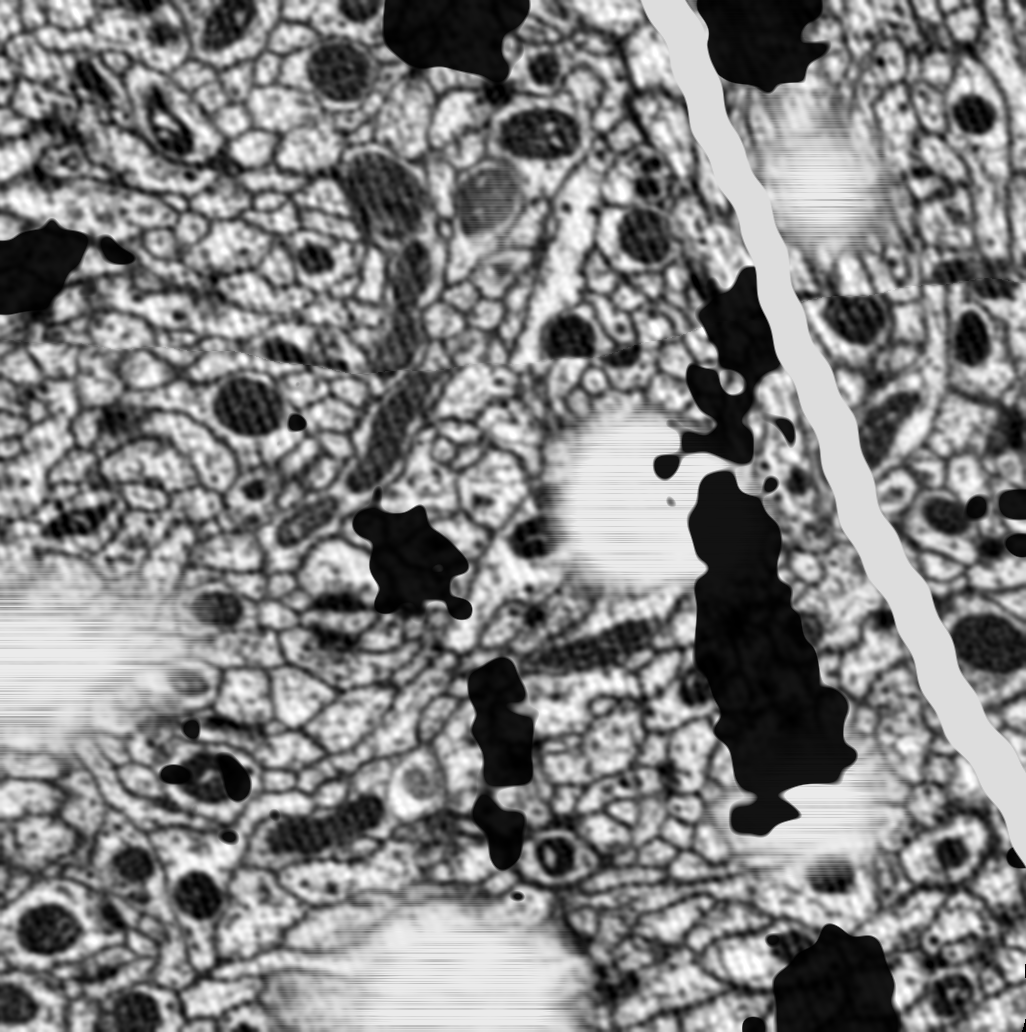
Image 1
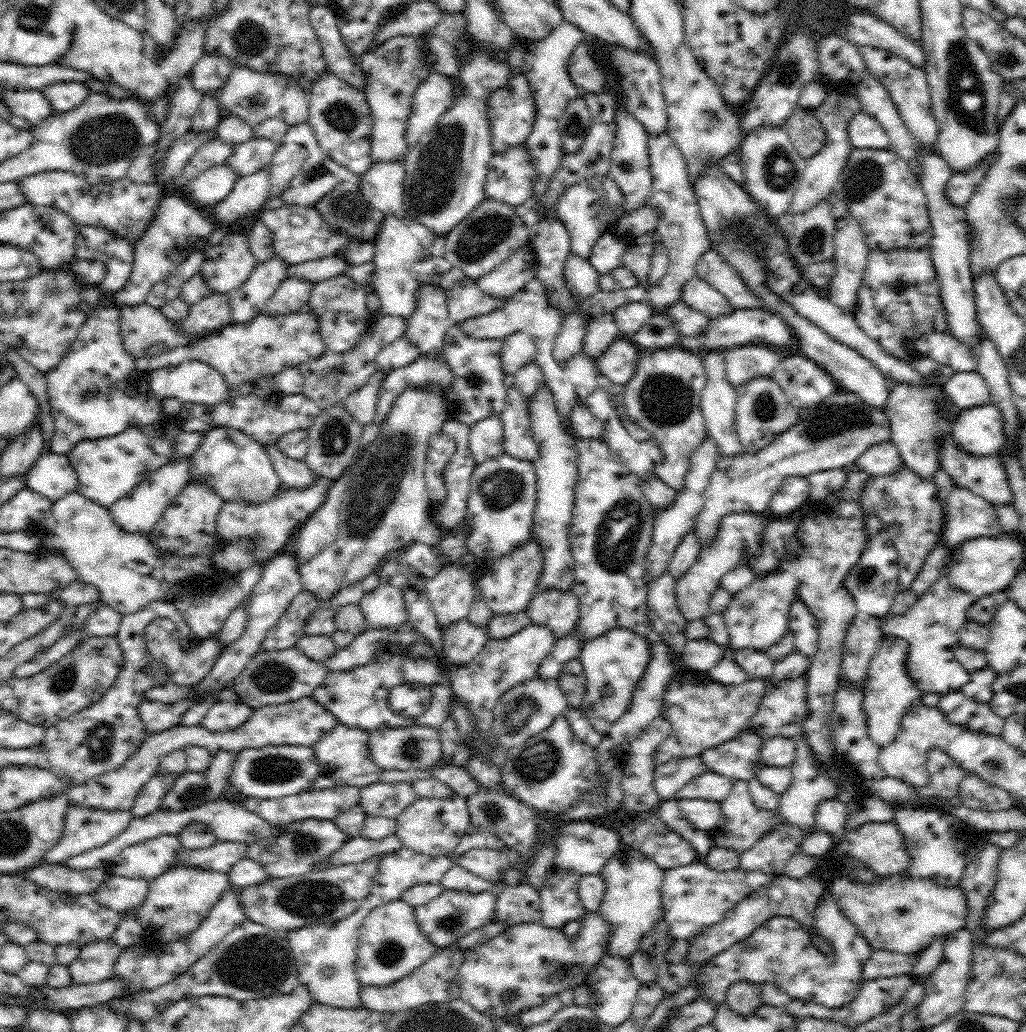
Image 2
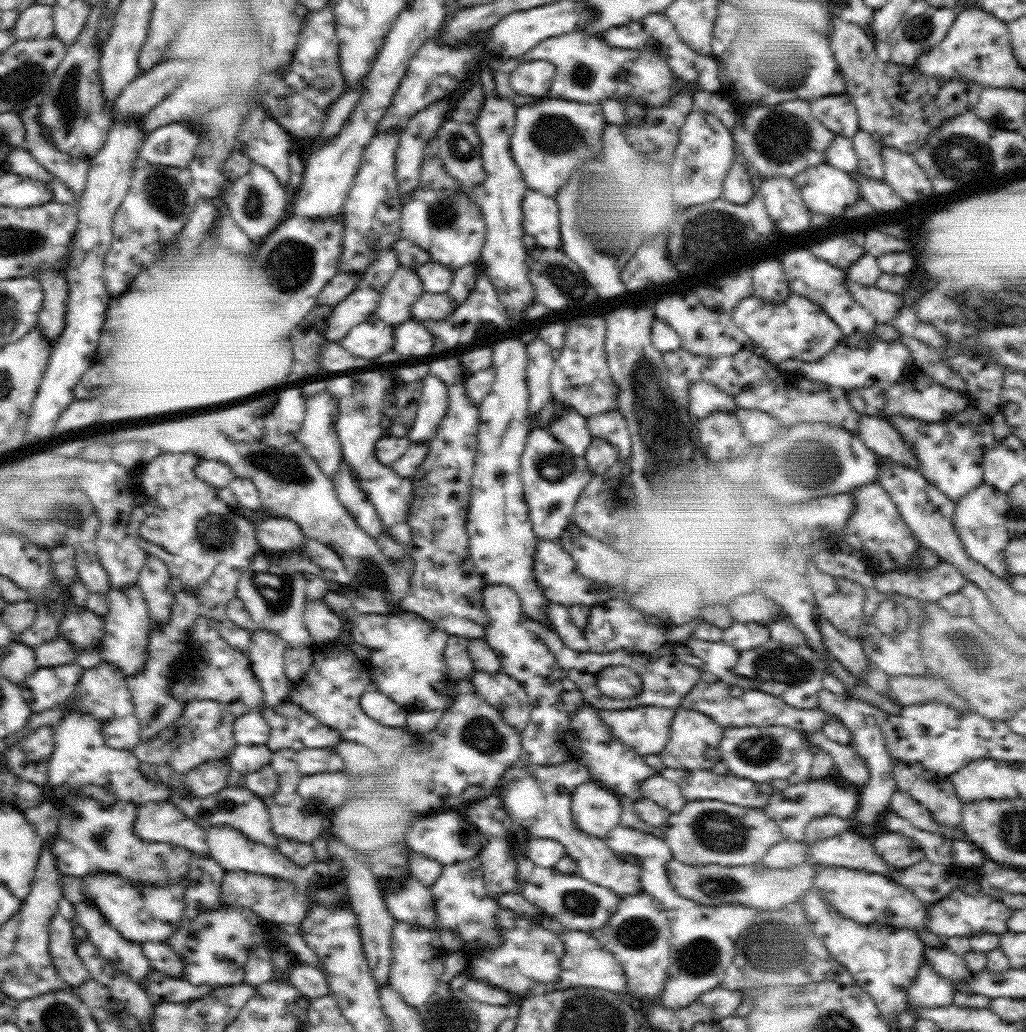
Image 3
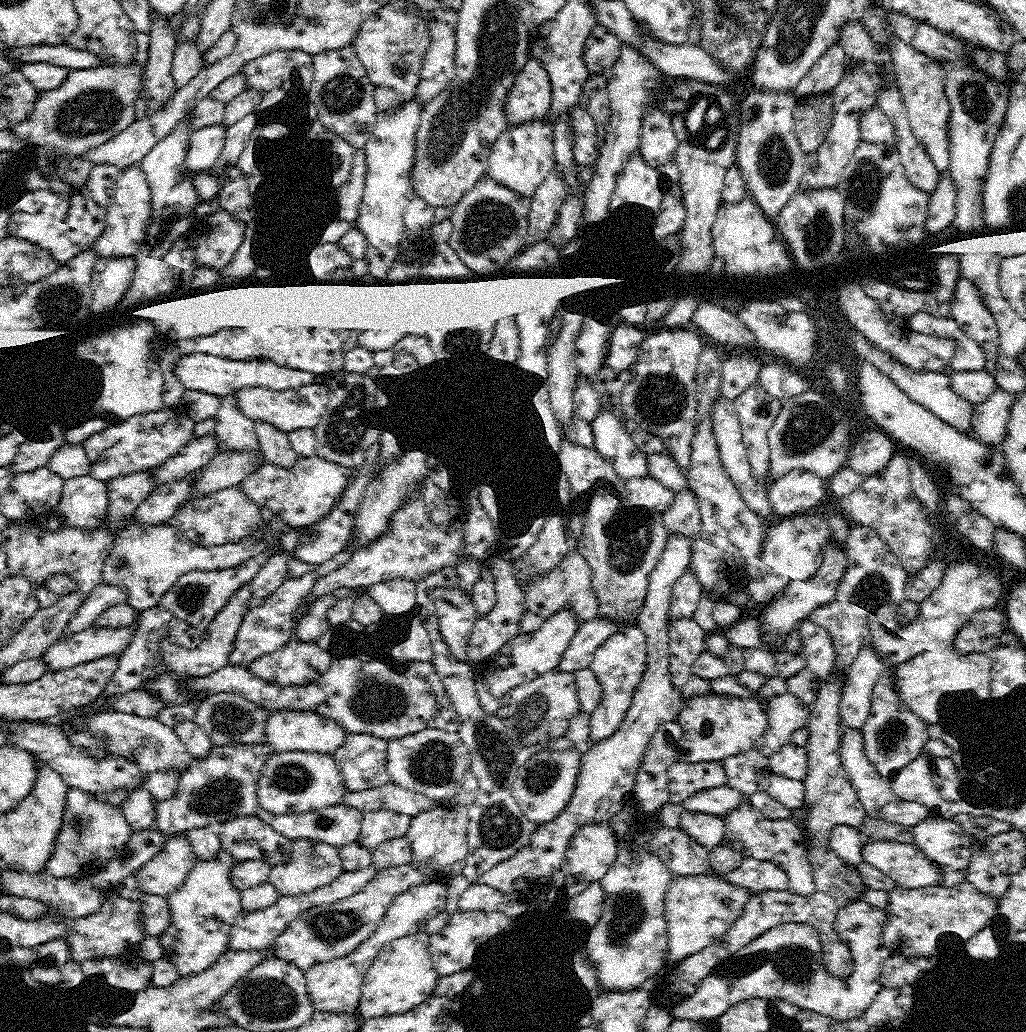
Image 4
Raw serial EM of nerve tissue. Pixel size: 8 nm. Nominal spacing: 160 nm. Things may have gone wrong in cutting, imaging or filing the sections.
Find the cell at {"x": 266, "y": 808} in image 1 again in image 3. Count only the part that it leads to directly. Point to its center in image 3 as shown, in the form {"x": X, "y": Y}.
{"x": 701, "y": 945}

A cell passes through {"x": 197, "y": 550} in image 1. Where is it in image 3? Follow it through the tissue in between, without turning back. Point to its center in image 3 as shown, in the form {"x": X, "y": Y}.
{"x": 752, "y": 608}

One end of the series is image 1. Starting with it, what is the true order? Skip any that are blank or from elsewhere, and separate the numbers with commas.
1, 3, 2, 4

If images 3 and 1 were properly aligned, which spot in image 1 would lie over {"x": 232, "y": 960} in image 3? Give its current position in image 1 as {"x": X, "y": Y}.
{"x": 648, "y": 1030}

